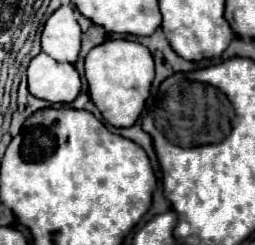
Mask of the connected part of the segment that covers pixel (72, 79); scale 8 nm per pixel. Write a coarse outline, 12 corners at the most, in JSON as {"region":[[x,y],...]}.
{"region":[[40,52],[28,66],[28,90],[52,104],[70,104],[80,74]]}

